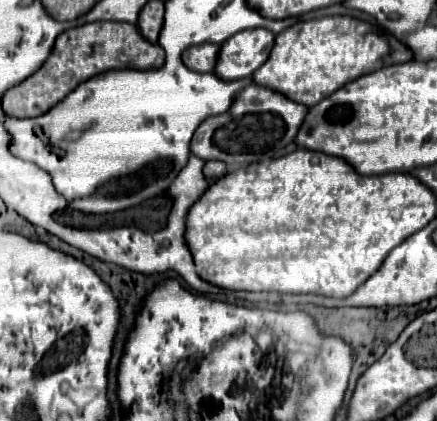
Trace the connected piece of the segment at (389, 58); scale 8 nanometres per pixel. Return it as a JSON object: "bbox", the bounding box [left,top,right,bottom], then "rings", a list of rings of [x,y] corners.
{"bbox":[252,17,412,107],"rings":[[[322,17],[306,23],[296,23],[274,37],[274,47],[268,61],[252,73],[252,81],[268,87],[296,103],[314,107],[322,101],[322,95],[338,91],[348,81],[376,71],[378,67],[388,67],[396,63],[406,63],[412,59],[412,51],[402,45],[394,35],[374,31],[366,21],[354,17]]]}

